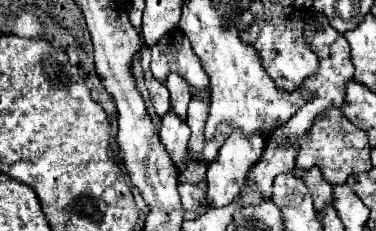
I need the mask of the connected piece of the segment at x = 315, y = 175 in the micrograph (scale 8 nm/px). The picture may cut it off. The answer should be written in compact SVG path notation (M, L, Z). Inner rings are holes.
M294 168L292 172L294 176L298 176L300 180L304 180L304 184L308 186L312 198L314 198L314 208L316 210L322 210L324 206L332 204L332 186L322 178L320 170L312 168L312 170L300 170L300 168Z

